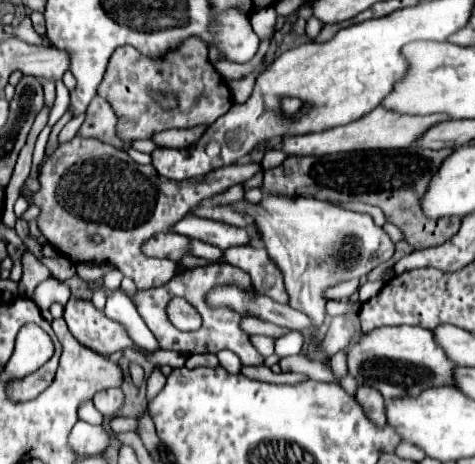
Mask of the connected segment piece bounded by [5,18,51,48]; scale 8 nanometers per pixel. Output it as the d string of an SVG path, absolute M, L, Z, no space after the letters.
M23 18L23 22L21 22L19 26L7 26L7 28L5 28L5 34L7 34L7 36L15 36L15 38L27 42L27 44L33 44L33 46L45 46L45 48L51 46L49 40L43 40L43 38L33 30L33 24L31 24L29 18Z

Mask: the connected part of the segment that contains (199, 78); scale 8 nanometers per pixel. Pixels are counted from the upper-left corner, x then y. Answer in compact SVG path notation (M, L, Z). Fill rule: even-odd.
M191 36L183 46L169 50L163 58L151 58L139 54L133 46L121 46L109 60L103 82L97 94L105 98L115 110L119 124L117 136L123 140L151 140L153 134L171 128L191 128L197 124L213 124L231 106L229 84L219 76L207 58L207 44ZM159 92L165 96L175 96L175 108L163 108L151 94Z

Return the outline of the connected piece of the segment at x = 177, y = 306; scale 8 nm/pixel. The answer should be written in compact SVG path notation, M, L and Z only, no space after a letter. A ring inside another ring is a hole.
M173 298L169 302L169 320L179 330L199 330L201 316L184 298Z

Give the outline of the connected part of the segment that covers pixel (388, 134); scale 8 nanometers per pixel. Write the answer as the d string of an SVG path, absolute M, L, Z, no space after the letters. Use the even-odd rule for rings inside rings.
M379 106L377 110L369 112L367 116L345 124L345 126L337 126L337 128L329 128L329 130L321 130L321 132L309 132L309 134L295 134L295 136L287 136L283 138L279 144L275 144L275 148L283 150L285 154L337 154L337 152L353 152L353 150L383 150L383 148L409 148L411 144L415 144L431 126L439 124L439 122L447 122L451 120L451 116L447 114L427 114L427 116L411 116L411 114L399 114L399 112L391 112L383 106Z

